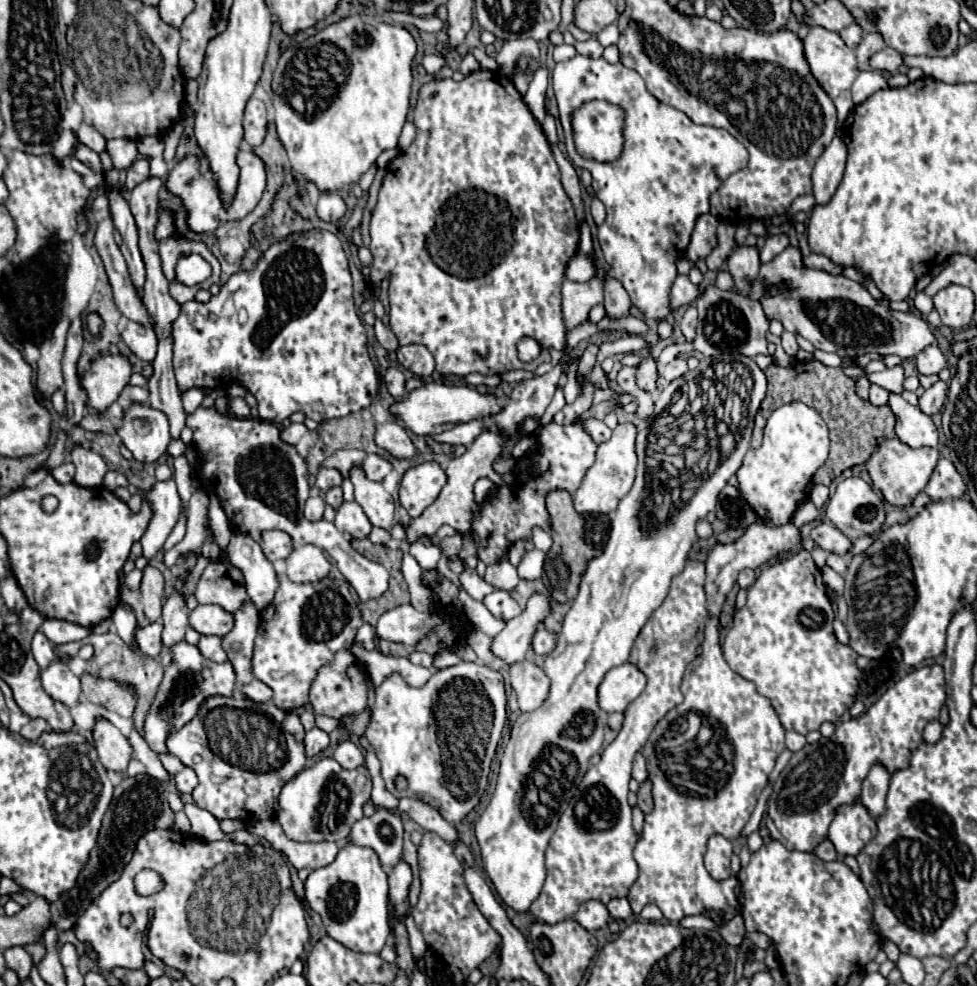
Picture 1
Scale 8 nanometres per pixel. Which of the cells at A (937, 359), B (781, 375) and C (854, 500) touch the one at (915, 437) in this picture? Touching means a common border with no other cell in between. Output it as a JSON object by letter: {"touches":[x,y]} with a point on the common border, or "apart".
{"A":"apart","B":{"touches":[894,420]},"C":"apart"}

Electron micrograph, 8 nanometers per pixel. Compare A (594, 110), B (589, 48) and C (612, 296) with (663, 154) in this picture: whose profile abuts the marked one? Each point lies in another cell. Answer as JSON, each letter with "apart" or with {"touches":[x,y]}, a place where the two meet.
{"A":{"touches":[623,130]},"B":{"touches":[589,56]},"C":{"touches":[622,286]}}

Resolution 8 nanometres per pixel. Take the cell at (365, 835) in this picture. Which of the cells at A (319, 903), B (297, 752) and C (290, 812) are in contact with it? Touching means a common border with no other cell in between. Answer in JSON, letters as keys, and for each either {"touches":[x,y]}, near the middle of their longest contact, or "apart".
{"A":{"touches":[371,849]},"B":"apart","C":{"touches":[352,826]}}

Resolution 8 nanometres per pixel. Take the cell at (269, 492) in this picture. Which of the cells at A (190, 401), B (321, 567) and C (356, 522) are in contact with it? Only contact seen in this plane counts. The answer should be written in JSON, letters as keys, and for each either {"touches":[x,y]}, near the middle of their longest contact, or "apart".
{"A":{"touches":[194,409]},"B":{"touches":[317,546]},"C":{"touches":[342,531]}}

